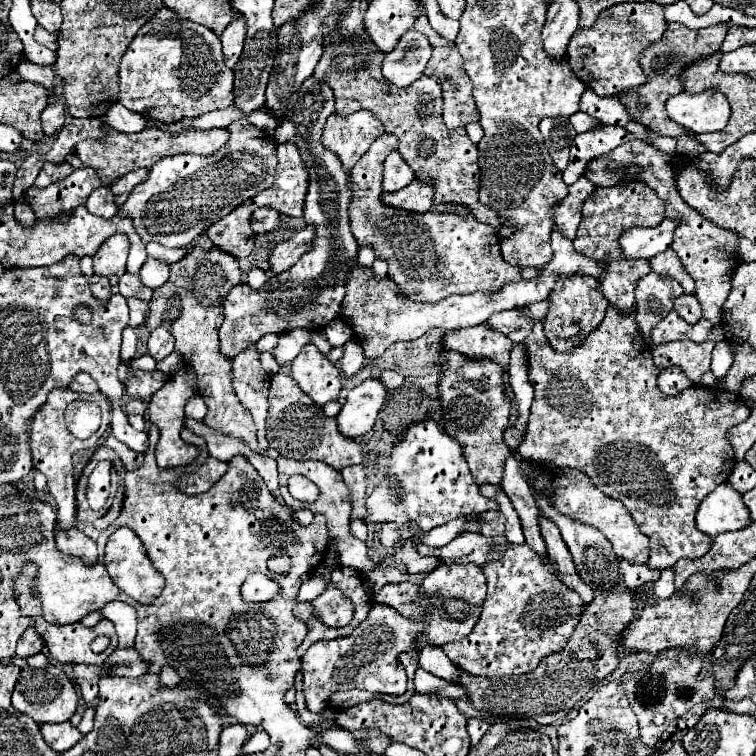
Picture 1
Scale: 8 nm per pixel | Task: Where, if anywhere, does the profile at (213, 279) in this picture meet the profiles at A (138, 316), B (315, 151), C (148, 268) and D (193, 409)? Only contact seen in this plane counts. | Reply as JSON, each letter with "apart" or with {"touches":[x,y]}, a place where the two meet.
{"A":{"touches":[146,314]},"B":{"touches":[222,323]},"C":{"touches":[166,281]},"D":{"touches":[205,403]}}

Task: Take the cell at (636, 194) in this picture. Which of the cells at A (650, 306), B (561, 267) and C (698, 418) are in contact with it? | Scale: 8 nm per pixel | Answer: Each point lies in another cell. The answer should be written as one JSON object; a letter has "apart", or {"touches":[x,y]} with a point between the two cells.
{"A":{"touches":[635,286]},"B":{"touches":[589,257]},"C":{"touches":[621,312]}}

